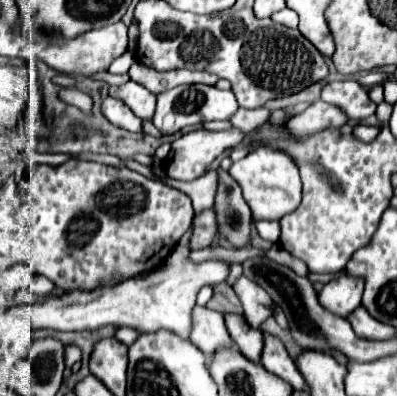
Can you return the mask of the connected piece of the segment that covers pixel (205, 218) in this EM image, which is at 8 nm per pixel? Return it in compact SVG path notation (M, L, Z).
M205 210L195 218L195 230L191 236L191 248L193 250L201 250L213 244L217 236L217 220L215 220L215 212L213 210Z

